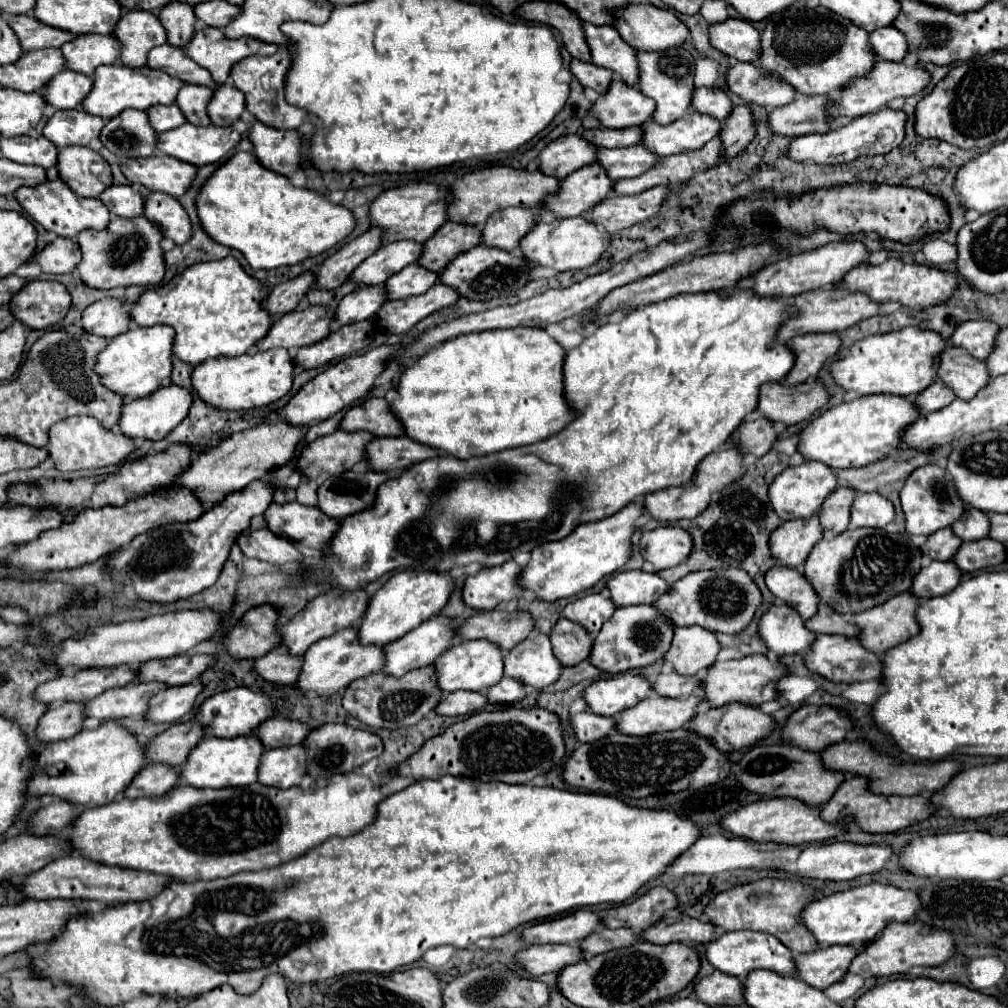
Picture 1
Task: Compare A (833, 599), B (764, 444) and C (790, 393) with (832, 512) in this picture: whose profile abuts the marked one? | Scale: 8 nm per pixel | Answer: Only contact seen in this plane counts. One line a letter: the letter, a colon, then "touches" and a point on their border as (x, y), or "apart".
A: touches (837, 533)
B: apart
C: apart

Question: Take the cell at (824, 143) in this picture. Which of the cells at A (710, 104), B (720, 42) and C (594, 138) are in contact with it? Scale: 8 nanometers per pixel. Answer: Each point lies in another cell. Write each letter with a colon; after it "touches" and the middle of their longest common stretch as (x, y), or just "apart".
A: apart
B: apart
C: apart

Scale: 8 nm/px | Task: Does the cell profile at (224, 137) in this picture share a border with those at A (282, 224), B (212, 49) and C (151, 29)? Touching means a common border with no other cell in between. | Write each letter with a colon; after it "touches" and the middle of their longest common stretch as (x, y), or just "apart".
A: touches (227, 157)
B: apart
C: apart

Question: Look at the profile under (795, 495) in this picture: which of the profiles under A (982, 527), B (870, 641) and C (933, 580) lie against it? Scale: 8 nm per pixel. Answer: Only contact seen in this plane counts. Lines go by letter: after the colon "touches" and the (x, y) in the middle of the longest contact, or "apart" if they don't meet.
A: apart
B: apart
C: apart

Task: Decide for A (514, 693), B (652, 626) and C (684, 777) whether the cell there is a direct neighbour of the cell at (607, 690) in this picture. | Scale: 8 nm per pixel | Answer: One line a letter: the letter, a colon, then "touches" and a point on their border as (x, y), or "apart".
A: apart
B: touches (617, 673)
C: apart

